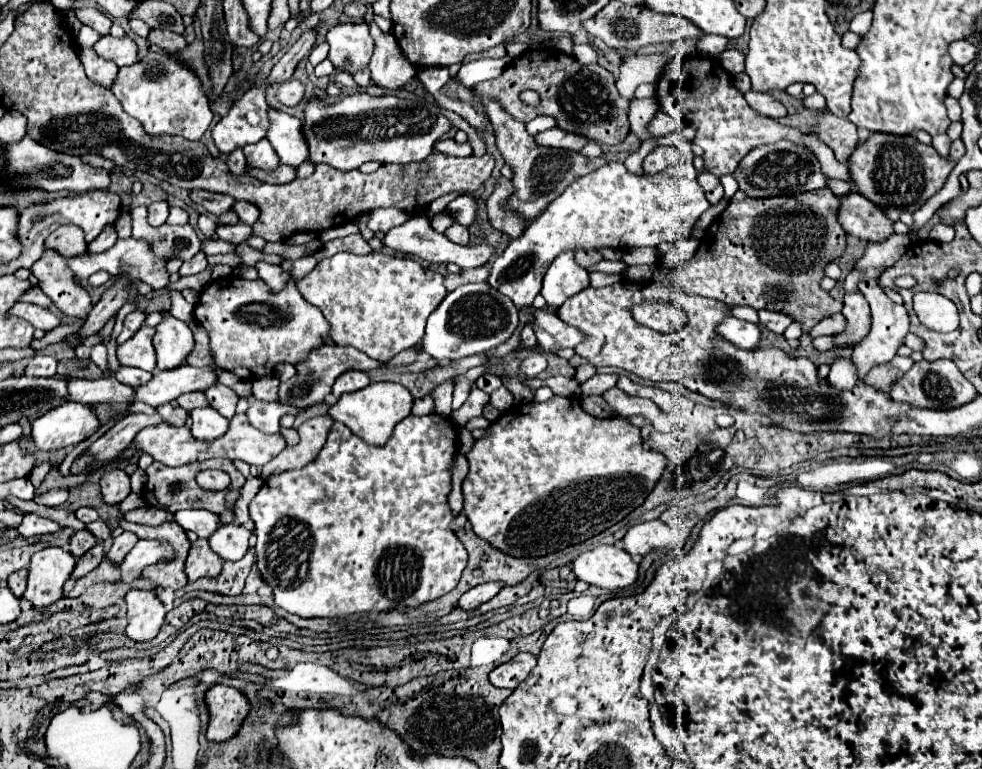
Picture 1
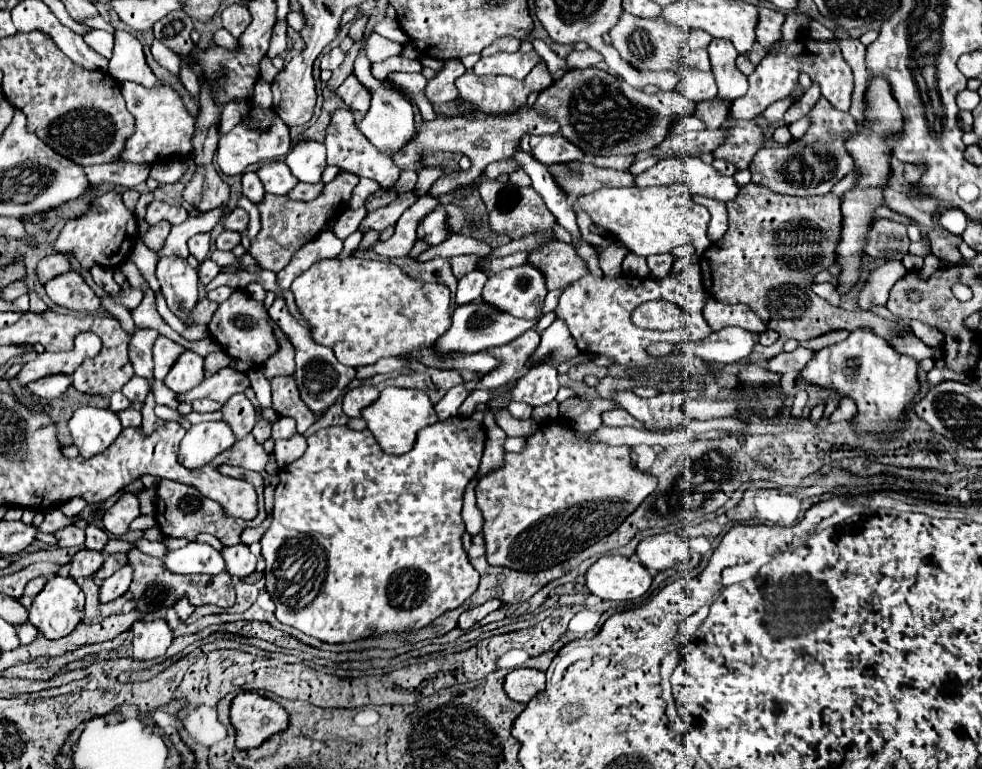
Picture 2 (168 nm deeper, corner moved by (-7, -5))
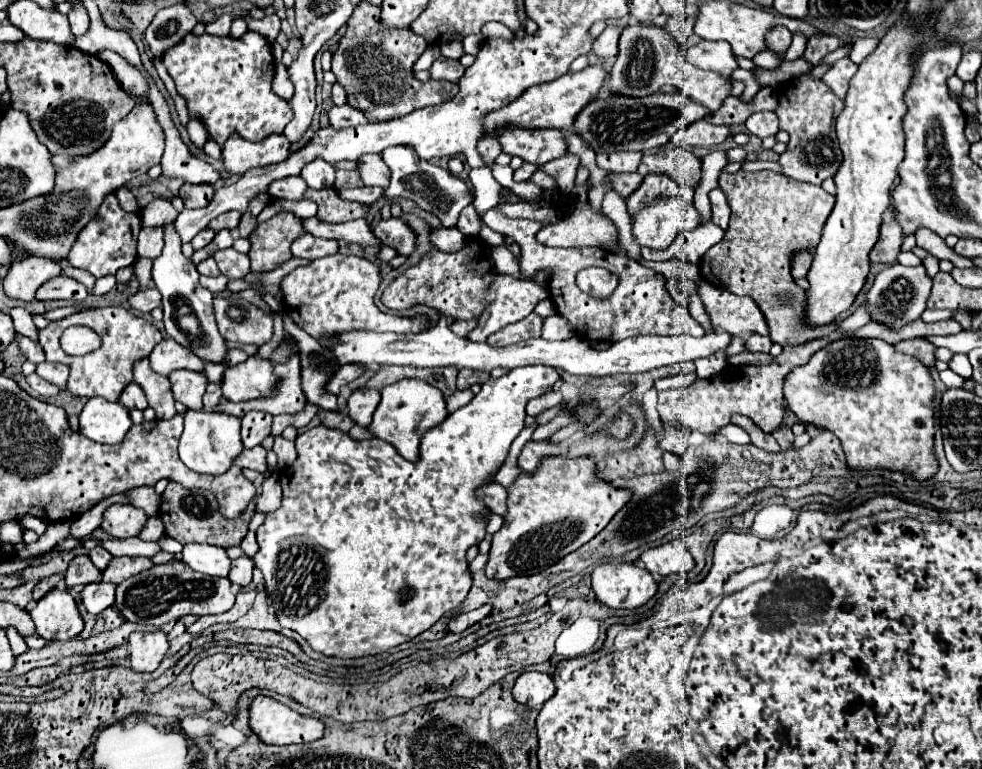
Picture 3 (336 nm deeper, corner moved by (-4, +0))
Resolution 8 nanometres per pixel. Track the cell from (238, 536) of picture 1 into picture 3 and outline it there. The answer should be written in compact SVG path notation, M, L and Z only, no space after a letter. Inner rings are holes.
M244 554L236 560L232 560L228 578L230 578L230 582L234 582L238 586L246 586L252 582L252 570L254 570L254 562Z

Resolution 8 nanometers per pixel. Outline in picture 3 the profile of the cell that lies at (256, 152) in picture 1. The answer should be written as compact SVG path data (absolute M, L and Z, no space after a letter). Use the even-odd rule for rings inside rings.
M288 176L288 178L280 178L274 180L268 186L268 192L272 198L284 198L284 200L302 200L304 190L306 190L306 182L300 176Z

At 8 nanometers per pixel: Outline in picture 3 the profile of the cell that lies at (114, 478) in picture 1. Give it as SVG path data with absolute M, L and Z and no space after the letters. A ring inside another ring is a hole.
M112 504L104 512L100 528L114 538L130 538L138 536L146 518L144 510L134 508L132 504Z

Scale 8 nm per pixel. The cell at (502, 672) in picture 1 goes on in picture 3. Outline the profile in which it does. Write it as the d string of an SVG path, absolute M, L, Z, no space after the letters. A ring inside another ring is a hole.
M522 672L512 686L514 700L528 708L542 706L554 692L554 680L544 672Z

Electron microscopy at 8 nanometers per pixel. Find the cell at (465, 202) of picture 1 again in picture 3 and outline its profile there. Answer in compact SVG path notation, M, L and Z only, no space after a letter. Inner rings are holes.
M390 218L390 220L380 220L374 234L388 244L390 248L398 250L398 254L410 256L416 250L416 234L410 230L410 226L400 220L400 218Z

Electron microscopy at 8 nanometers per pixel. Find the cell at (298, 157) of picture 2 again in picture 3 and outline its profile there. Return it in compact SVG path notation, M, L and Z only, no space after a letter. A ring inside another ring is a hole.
M316 158L304 166L300 176L306 180L310 188L330 188L334 184L334 168L324 162L322 158Z

